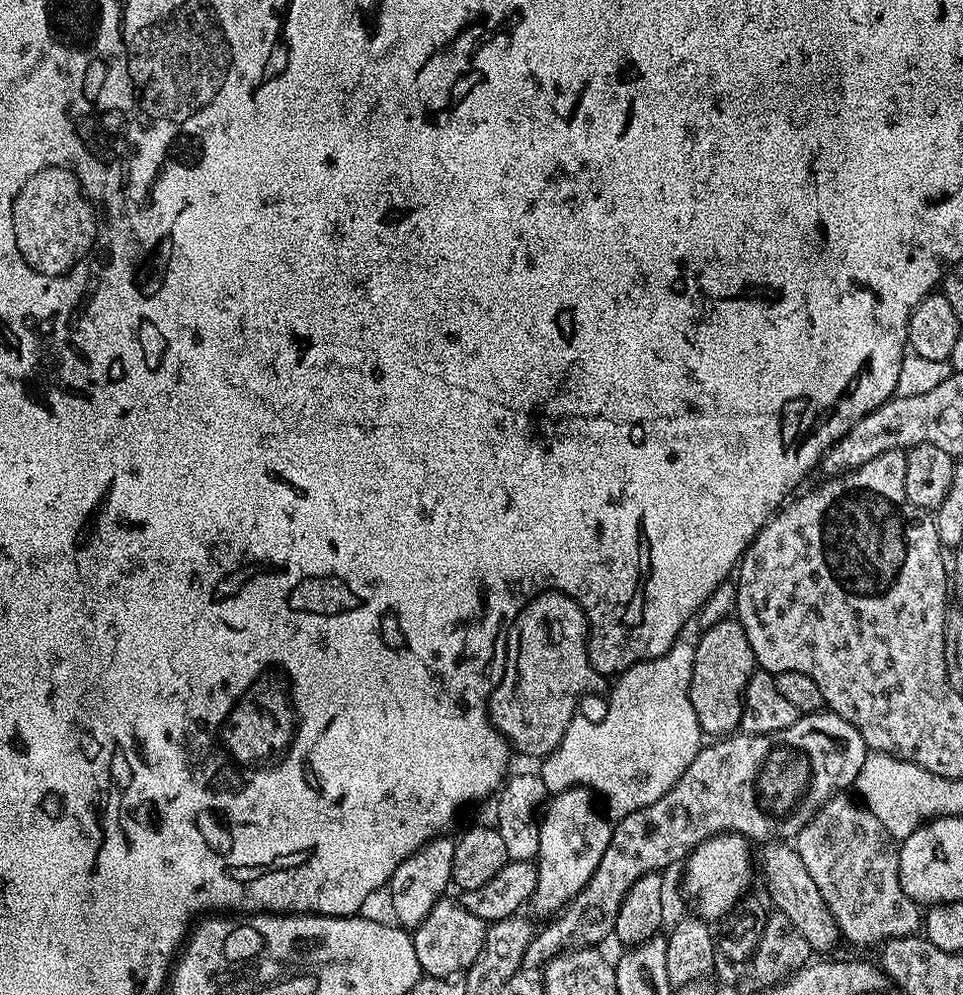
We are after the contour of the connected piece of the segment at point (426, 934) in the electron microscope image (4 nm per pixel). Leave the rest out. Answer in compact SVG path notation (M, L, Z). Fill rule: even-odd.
M440 899L434 910L430 910L430 914L412 932L414 954L418 954L420 970L424 976L452 978L457 975L455 972L464 974L483 948L487 934L486 922L470 914L470 910L466 910L459 899L448 899Z

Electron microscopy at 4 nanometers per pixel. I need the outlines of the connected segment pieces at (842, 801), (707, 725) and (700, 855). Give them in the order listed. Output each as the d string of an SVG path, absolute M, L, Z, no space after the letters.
M831 796L794 837L794 847L802 858L802 866L806 866L810 878L814 878L822 898L826 898L826 906L830 906L830 912L836 916L840 935L845 941L880 946L885 940L915 936L922 928L922 908L906 894L906 890L902 890L897 841L892 839L882 822L878 822L878 818L874 818L863 803L849 796Z
M735 618L720 620L716 624L708 624L700 632L700 640L696 644L694 654L694 674L690 678L690 706L694 706L694 714L700 723L701 733L708 738L724 738L740 728L740 719L744 709L744 691L746 682L757 671L754 650L750 650L750 642L746 642L746 630L742 630L740 621Z
M717 834L704 840L688 855L684 868L684 892L692 899L695 915L716 922L729 915L745 899L748 887L752 884L752 864L754 868L754 852L751 852L749 841L739 834Z

